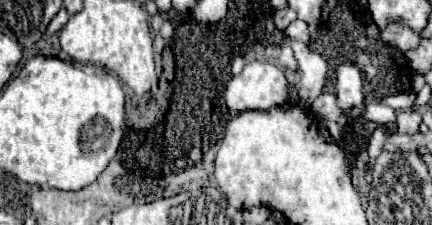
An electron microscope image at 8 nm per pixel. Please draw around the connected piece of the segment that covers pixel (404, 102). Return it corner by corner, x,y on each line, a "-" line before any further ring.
411,90
411,92
408,94
403,93
403,94
397,94
397,95
389,95
387,97
385,97
385,103
390,106
393,107
393,109
397,110
397,109
409,109
415,99
416,99
416,93

